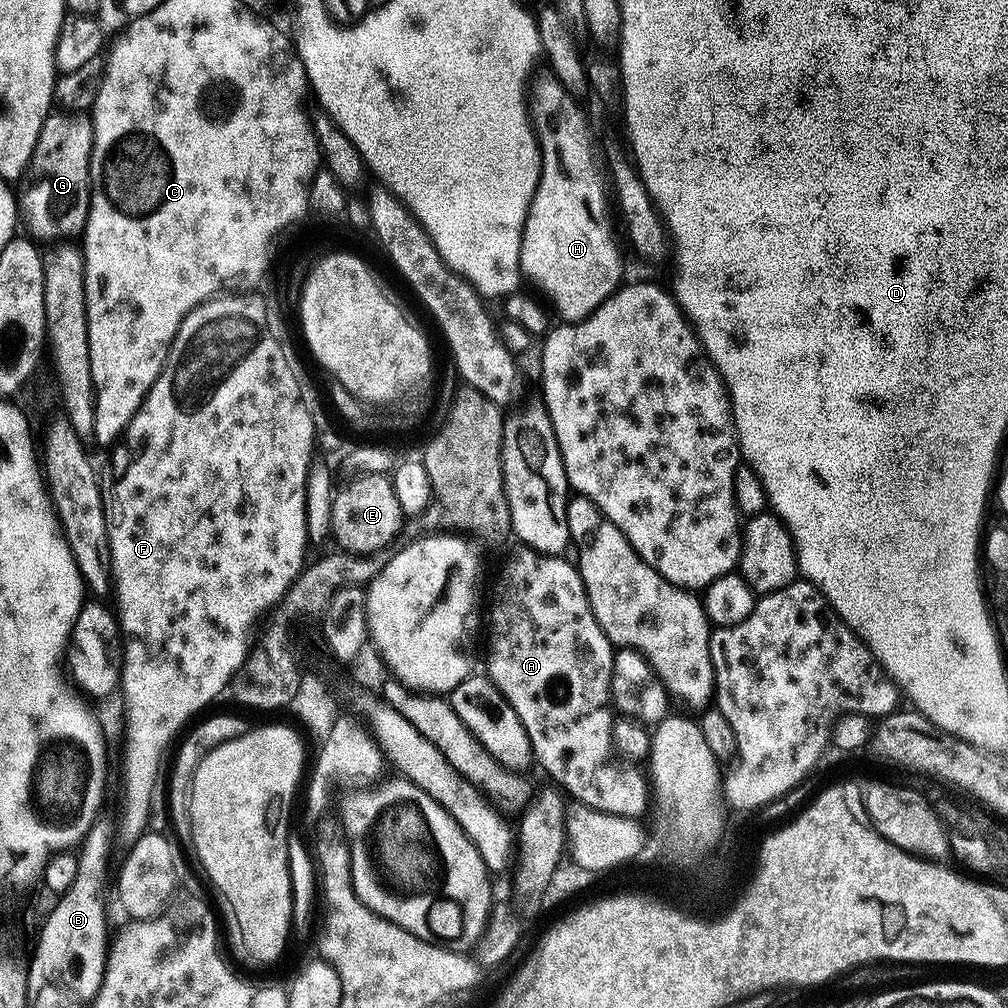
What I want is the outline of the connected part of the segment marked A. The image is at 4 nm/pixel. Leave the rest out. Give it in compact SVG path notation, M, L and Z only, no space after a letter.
M529 546L518 548L501 566L492 588L492 605L488 608L486 675L504 695L514 714L518 714L532 743L535 763L548 771L553 785L559 786L569 797L572 795L573 801L615 816L632 816L632 804L640 800L641 773L620 776L621 765L612 764L614 712L610 707L608 686L612 681L614 646L590 610L579 567L563 555L548 556Z

